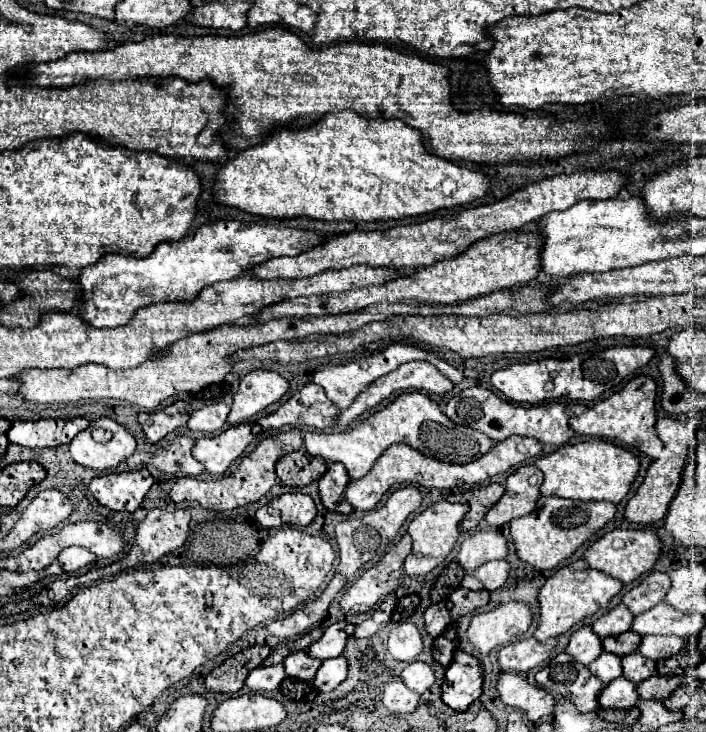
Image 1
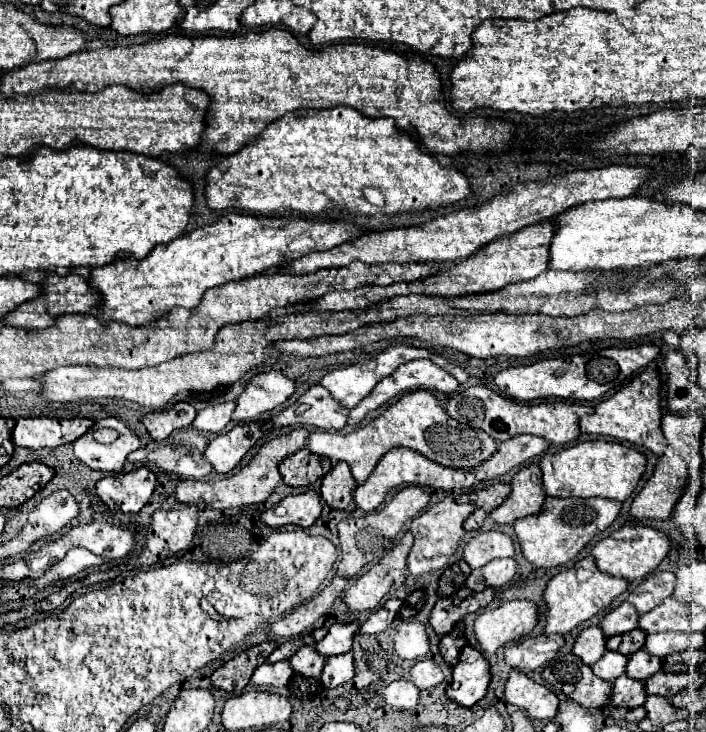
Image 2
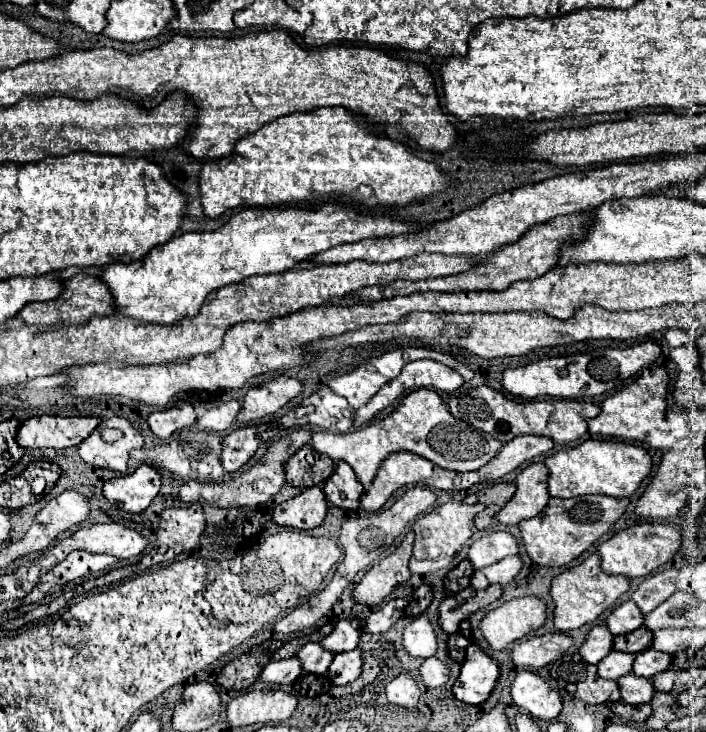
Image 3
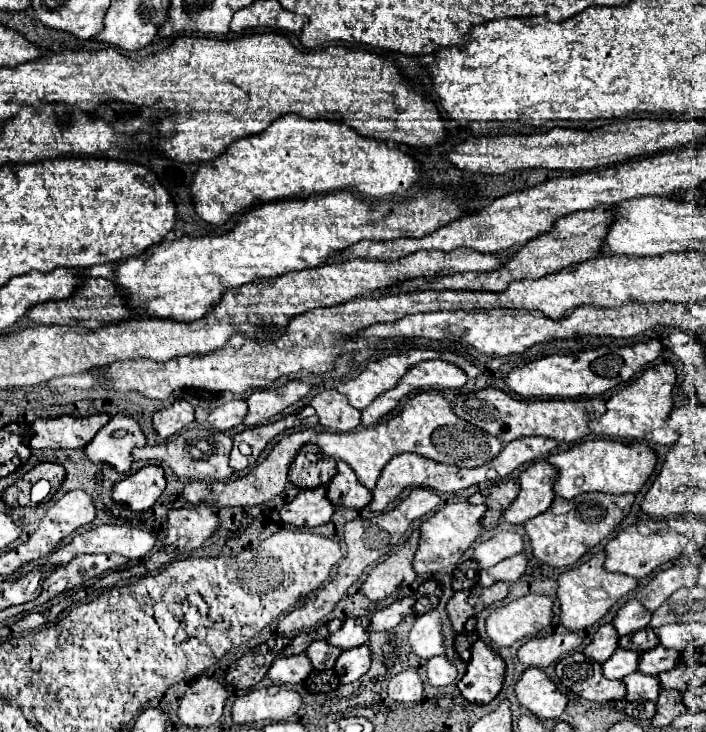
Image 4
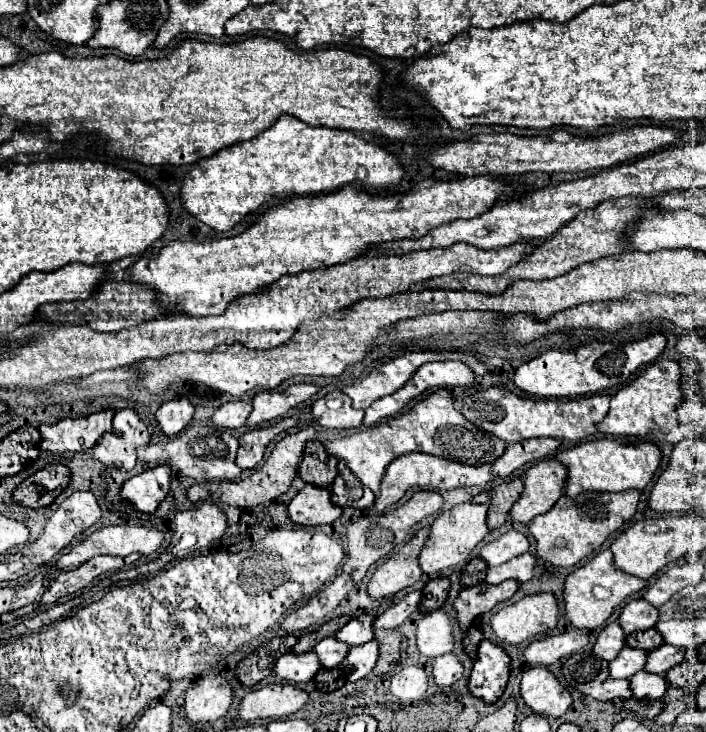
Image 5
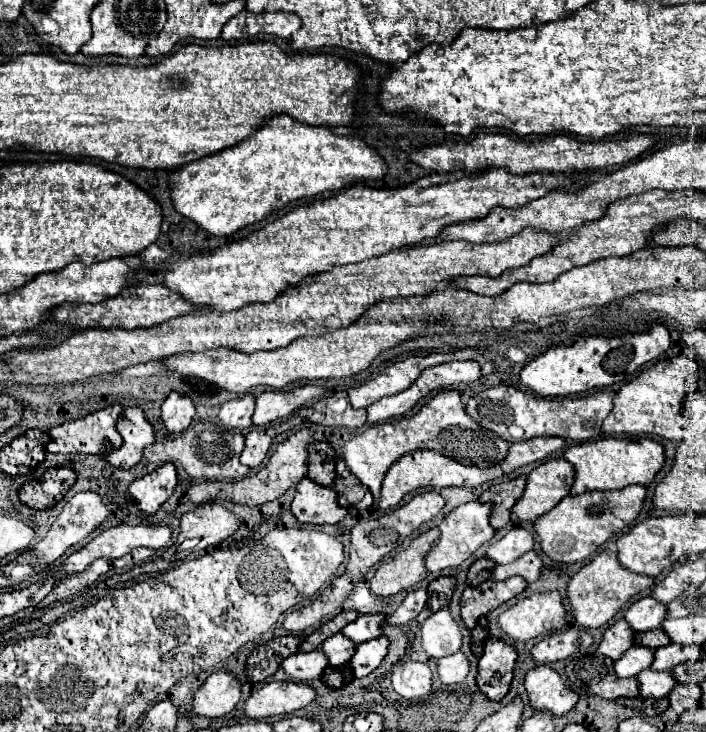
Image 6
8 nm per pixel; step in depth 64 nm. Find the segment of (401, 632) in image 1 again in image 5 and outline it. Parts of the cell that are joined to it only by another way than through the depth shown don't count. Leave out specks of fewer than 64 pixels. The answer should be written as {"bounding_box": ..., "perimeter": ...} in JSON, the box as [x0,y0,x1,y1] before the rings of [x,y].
{"bounding_box":[416,610,454,656],"perimeter":[[[436,610],[426,614],[416,628],[418,650],[424,656],[442,656],[454,650],[452,622],[444,610]]]}

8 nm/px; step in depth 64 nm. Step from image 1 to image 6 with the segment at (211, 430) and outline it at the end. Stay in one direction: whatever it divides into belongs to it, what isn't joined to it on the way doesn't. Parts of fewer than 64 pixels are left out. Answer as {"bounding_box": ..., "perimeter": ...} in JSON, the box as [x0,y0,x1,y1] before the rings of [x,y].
{"bounding_box":[220,394,256,430],"perimeter":[[[246,394],[240,396],[236,400],[230,400],[226,404],[220,406],[220,422],[228,428],[238,428],[238,430],[246,430],[252,426],[252,414],[254,414],[254,404],[256,398]]]}

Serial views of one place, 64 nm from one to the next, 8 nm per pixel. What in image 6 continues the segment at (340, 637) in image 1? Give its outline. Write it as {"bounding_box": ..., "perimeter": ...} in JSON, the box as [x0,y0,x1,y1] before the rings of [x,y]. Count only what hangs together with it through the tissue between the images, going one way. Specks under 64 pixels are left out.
{"bounding_box":[342,614,384,644],"perimeter":[[[362,614],[356,622],[348,624],[342,630],[342,634],[346,634],[350,640],[360,644],[382,636],[382,622],[384,622],[384,614]]]}

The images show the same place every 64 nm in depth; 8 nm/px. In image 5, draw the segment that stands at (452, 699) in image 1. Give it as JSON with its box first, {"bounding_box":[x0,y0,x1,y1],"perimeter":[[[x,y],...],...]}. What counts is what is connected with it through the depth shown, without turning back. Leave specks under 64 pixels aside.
{"bounding_box":[468,640,510,702],"perimeter":[[[482,640],[478,648],[478,658],[472,668],[472,676],[468,688],[474,696],[484,702],[496,702],[510,678],[510,656],[498,644],[490,640]]]}

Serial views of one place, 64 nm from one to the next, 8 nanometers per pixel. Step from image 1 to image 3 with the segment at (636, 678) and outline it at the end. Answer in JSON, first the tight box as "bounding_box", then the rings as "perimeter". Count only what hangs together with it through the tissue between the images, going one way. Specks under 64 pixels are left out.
{"bounding_box":[634,648,672,678],"perimeter":[[[654,648],[646,650],[646,652],[638,652],[636,660],[634,660],[634,674],[642,676],[642,678],[652,678],[658,672],[668,670],[672,664],[672,656],[664,654],[664,652],[656,652]]]}

